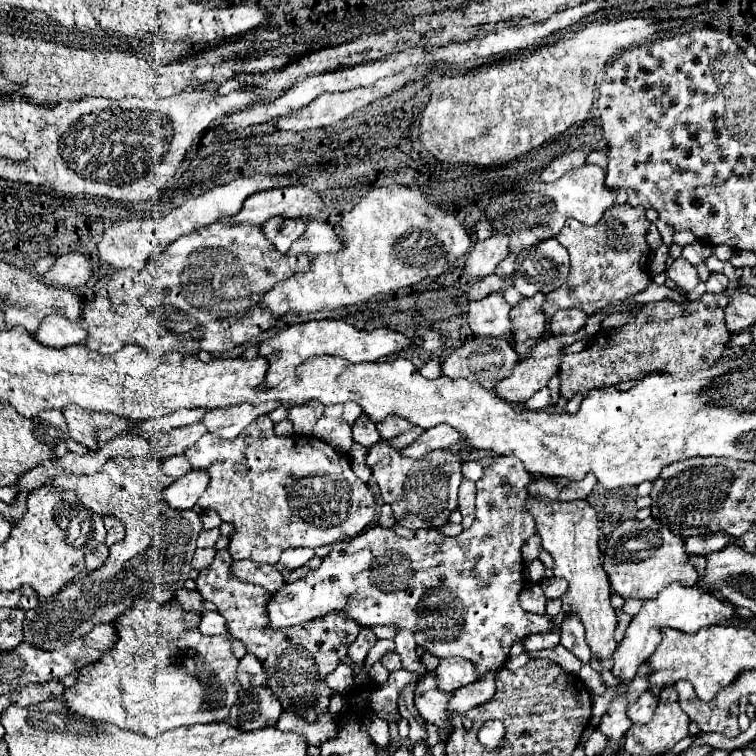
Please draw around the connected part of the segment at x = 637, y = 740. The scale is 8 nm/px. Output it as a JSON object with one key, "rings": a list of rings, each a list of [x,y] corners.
{"rings":[[[669,685],[667,689],[661,691],[659,697],[661,701],[653,719],[645,725],[633,725],[627,731],[623,745],[629,755],[669,751],[675,747],[675,743],[687,737],[689,717],[679,707],[675,687]]]}

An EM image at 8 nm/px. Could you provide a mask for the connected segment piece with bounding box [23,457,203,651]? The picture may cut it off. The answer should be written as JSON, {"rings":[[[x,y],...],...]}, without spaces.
{"rings":[[[113,457],[93,475],[55,475],[49,485],[53,489],[73,491],[87,507],[101,517],[117,517],[127,531],[127,537],[109,547],[105,565],[85,579],[75,579],[55,597],[29,609],[25,617],[25,641],[33,647],[55,651],[65,643],[83,637],[95,625],[111,623],[123,615],[135,601],[167,603],[175,591],[185,585],[191,571],[191,557],[197,549],[197,537],[203,529],[201,515],[193,509],[171,509],[163,501],[163,489],[175,479],[163,473],[159,459],[143,457]]]}

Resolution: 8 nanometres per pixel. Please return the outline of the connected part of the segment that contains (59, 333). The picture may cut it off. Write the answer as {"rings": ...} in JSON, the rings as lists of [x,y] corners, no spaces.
{"rings":[[[59,315],[45,317],[41,321],[41,327],[35,337],[37,337],[37,341],[41,341],[47,347],[67,347],[67,345],[85,343],[85,339],[87,339],[85,329],[81,327],[81,323],[77,319],[71,321],[67,317],[59,317]]]}

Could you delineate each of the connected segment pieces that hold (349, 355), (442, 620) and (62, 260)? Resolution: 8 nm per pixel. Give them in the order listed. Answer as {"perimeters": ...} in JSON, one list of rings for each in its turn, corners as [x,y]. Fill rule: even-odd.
{"perimeters":[[[[335,319],[307,321],[307,323],[291,325],[291,327],[281,329],[275,337],[259,345],[259,355],[267,357],[267,363],[269,363],[263,387],[269,387],[269,379],[273,383],[281,383],[285,377],[289,377],[295,371],[297,365],[301,365],[305,359],[315,357],[315,355],[337,355],[351,363],[363,363],[363,361],[379,361],[381,357],[391,355],[409,345],[411,341],[397,331],[375,329],[367,333],[367,331],[357,331],[353,325],[347,325],[345,321],[335,321]]],[[[495,457],[493,465],[485,467],[485,475],[477,481],[477,517],[473,525],[459,537],[445,537],[435,529],[421,529],[413,539],[403,539],[395,535],[393,529],[373,525],[359,537],[333,545],[331,555],[323,559],[319,569],[293,583],[283,583],[283,587],[271,595],[271,601],[267,601],[269,627],[283,629],[311,621],[313,617],[345,613],[361,627],[397,625],[399,629],[411,629],[417,645],[421,645],[425,651],[437,655],[439,659],[465,657],[475,663],[479,677],[483,677],[489,669],[503,667],[513,643],[531,633],[559,633],[559,625],[555,627],[551,617],[529,613],[519,605],[519,593],[527,585],[521,547],[535,533],[535,519],[525,509],[527,485],[531,481],[533,477],[527,473],[527,469],[523,469],[523,463],[517,457]],[[441,551],[443,581],[439,581]]],[[[67,253],[57,257],[53,269],[45,273],[45,281],[55,287],[81,287],[91,277],[91,263],[83,253]]]]}

